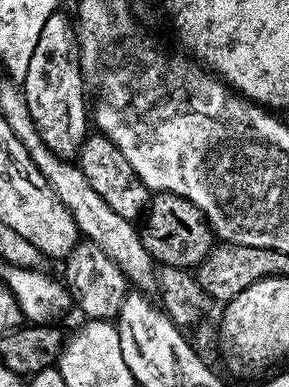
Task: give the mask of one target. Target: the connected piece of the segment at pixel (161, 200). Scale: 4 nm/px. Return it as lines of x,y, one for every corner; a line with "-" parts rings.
156,192
151,195
140,231
143,242
150,249
150,255
159,265
168,268
197,269
216,243
213,228
197,206
188,202
188,198
171,192

